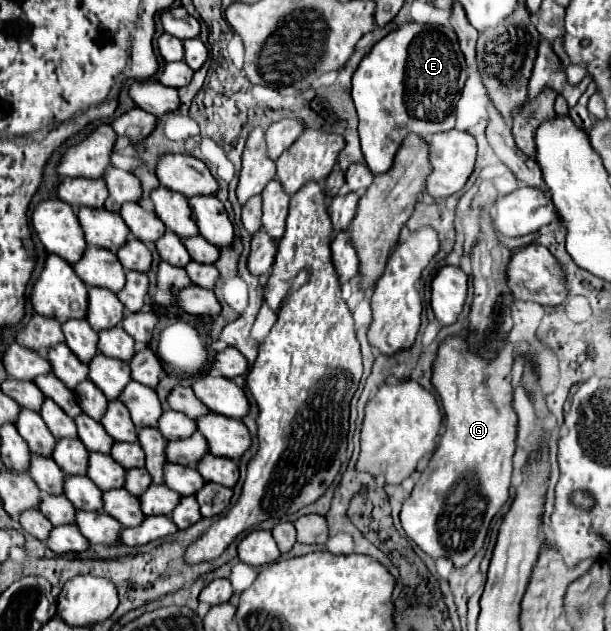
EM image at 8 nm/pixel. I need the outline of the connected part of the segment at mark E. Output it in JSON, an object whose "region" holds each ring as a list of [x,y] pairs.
{"region":[[[406,23],[378,41],[352,77],[352,101],[360,117],[358,133],[370,171],[386,173],[408,133],[428,137],[454,129],[454,107],[464,81],[466,61],[456,33],[448,27]]]}

